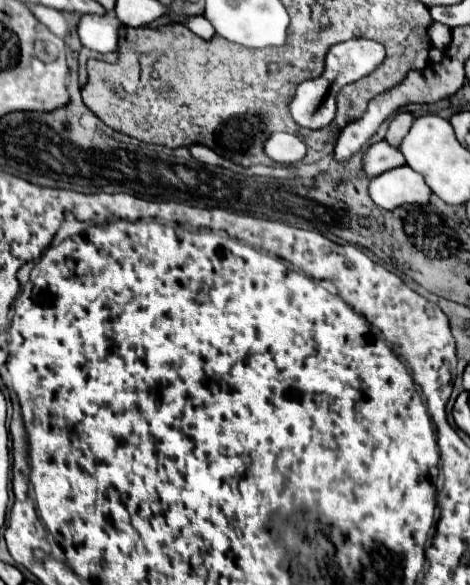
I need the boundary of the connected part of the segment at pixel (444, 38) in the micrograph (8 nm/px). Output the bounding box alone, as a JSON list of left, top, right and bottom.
[429,23,451,49]

